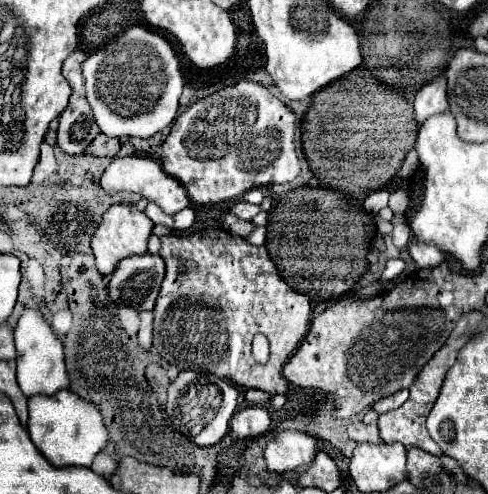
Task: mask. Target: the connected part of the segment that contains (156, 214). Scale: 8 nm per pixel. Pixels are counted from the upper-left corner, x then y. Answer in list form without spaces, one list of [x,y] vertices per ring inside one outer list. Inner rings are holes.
[[[149,203],[147,209],[145,209],[145,213],[147,213],[147,217],[149,217],[155,225],[165,225],[165,227],[169,227],[169,215],[163,213],[155,203]]]

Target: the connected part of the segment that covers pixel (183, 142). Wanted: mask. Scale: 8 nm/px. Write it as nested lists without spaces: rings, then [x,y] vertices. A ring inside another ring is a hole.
[[[239,79],[187,105],[173,121],[161,145],[163,171],[179,179],[197,205],[241,199],[255,187],[289,183],[299,175],[293,133],[295,113],[265,85]]]

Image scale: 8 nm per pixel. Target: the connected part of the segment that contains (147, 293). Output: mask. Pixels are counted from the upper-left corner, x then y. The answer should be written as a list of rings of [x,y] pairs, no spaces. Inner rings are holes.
[[[139,255],[123,259],[111,273],[107,285],[109,297],[121,307],[151,311],[165,275],[165,263],[159,255]]]

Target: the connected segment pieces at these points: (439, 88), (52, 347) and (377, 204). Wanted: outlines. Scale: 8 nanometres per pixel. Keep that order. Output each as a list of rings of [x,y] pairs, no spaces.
[[[445,75],[421,87],[415,95],[415,119],[417,123],[425,123],[425,119],[439,115],[447,109],[447,79]]]
[[[25,309],[15,327],[17,345],[17,381],[25,397],[33,395],[55,395],[61,389],[69,389],[69,373],[65,371],[63,345],[51,331],[49,323],[35,309]]]
[[[381,189],[381,191],[377,191],[377,193],[367,195],[365,201],[363,201],[363,207],[365,207],[365,211],[369,211],[369,213],[377,213],[379,209],[387,207],[387,201],[389,201],[389,191]]]

